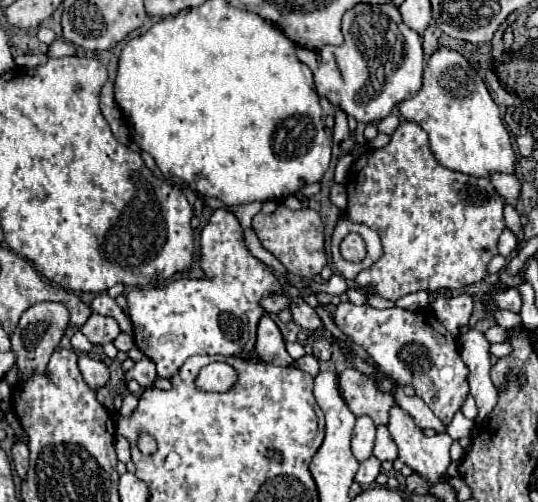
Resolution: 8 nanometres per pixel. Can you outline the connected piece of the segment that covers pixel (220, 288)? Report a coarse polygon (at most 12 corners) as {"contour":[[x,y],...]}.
{"contour":[[213,211],[201,281],[127,295],[137,347],[171,379],[251,351],[279,281]]}

